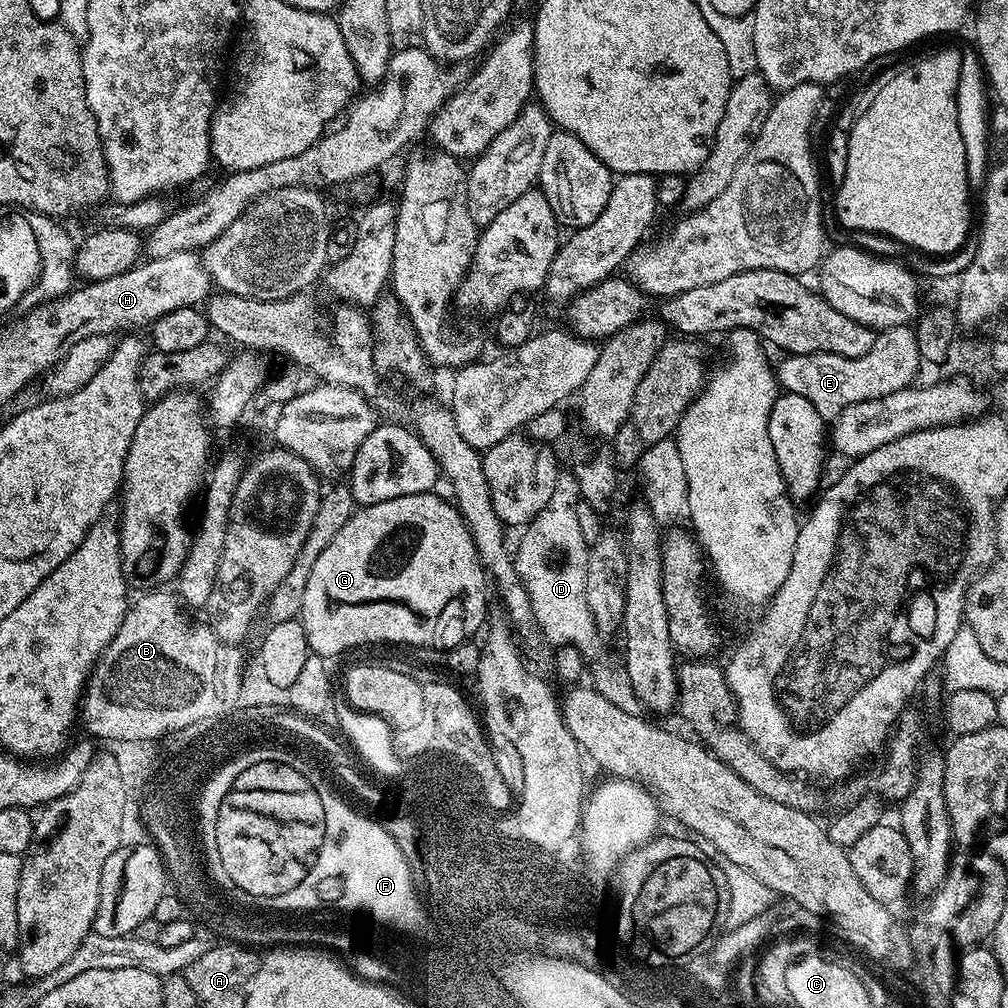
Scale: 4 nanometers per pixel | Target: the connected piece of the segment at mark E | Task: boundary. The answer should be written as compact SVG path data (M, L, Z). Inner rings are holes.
M907 324L881 331L874 346L870 346L862 358L842 358L838 354L815 352L797 356L788 354L783 359L774 368L777 385L784 392L806 398L806 402L810 402L810 406L814 406L814 410L818 410L818 414L828 422L835 420L848 406L909 387L915 381L912 379L916 371L922 368L915 327Z

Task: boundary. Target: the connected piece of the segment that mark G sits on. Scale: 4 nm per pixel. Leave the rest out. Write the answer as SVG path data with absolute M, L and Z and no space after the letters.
M435 491L406 494L402 498L390 498L386 502L365 504L352 515L350 522L346 522L346 526L342 526L342 530L332 534L326 550L322 550L322 554L318 554L318 562L314 562L314 566L310 570L310 578L306 582L306 595L302 597L302 610L298 617L306 630L308 647L315 655L333 658L332 656L338 655L339 652L344 652L347 648L356 648L359 644L428 646L433 643L431 640L435 638L444 616L446 619L452 620L455 616L464 615L464 636L468 638L475 637L475 632L480 627L482 627L481 629L485 627L484 611L488 608L488 596L484 593L486 573L476 553L474 538L470 534L466 522L461 518L455 503L451 499L443 500L442 497L436 495Z

